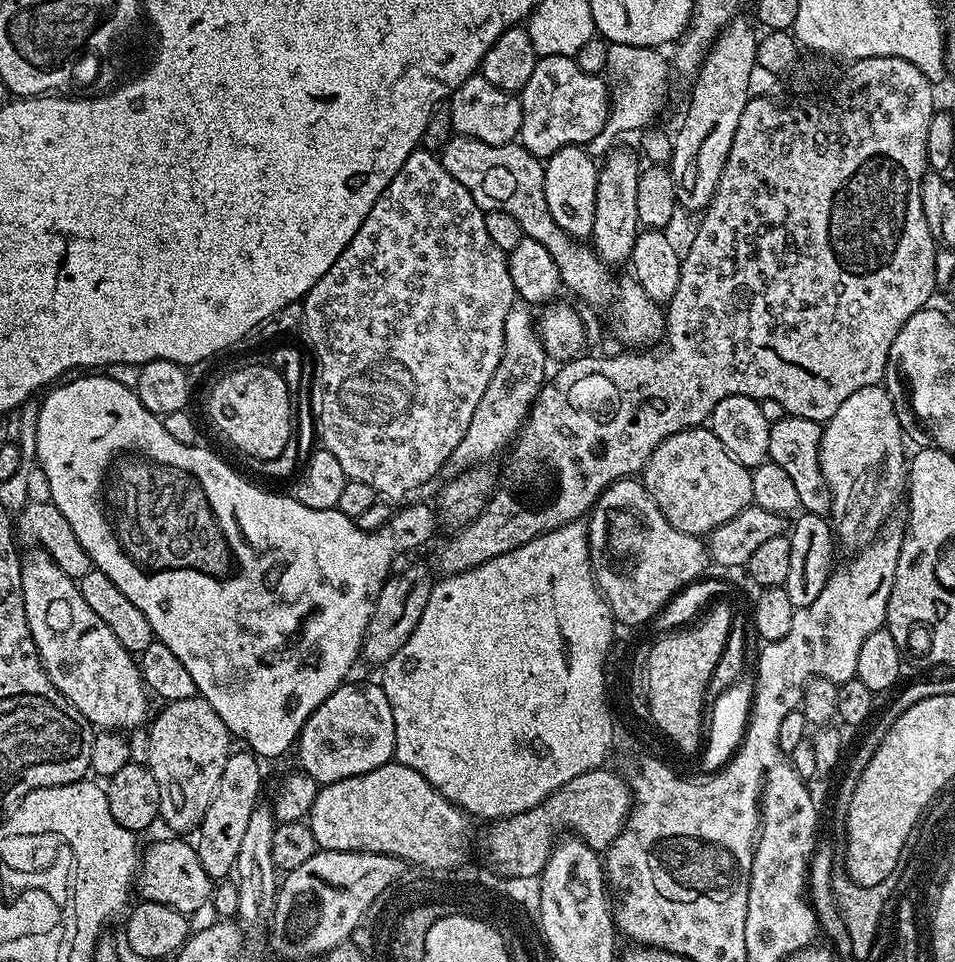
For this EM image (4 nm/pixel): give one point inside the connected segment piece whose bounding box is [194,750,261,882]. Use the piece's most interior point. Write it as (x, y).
(223, 826)

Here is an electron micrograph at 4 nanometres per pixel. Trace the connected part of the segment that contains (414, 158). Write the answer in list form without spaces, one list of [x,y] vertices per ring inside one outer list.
[[[427,150],[414,151],[410,154],[410,158],[406,158],[406,162],[402,162],[402,170],[398,170],[398,174],[394,174],[394,178],[388,183],[386,190],[378,198],[378,202],[374,202],[366,222],[362,222],[362,226],[358,230],[358,234],[354,234],[354,238],[350,238],[346,250],[342,250],[342,254],[336,259],[334,266],[330,266],[330,270],[326,270],[326,274],[322,274],[322,278],[318,278],[318,282],[302,301],[304,305],[302,328],[303,331],[308,331],[308,340],[312,343],[313,354],[316,355],[316,381],[312,384],[312,412],[316,415],[316,432],[320,435],[319,443],[326,450],[330,450],[330,454],[334,454],[334,458],[338,458],[338,462],[342,465],[342,470],[348,475],[349,480],[366,482],[366,486],[374,486],[377,494],[392,502],[400,499],[403,501],[408,498],[403,498],[403,496],[410,495],[415,488],[422,487],[427,480],[435,481],[439,477],[440,468],[446,462],[446,458],[450,458],[450,454],[454,454],[454,446],[458,446],[458,442],[462,442],[462,434],[466,434],[466,426],[470,426],[470,418],[474,418],[474,406],[478,406],[478,402],[482,402],[482,394],[486,394],[486,386],[490,386],[490,378],[494,378],[494,370],[498,370],[498,362],[502,358],[506,314],[509,308],[517,303],[518,297],[514,290],[514,282],[510,282],[507,255],[502,250],[498,250],[498,246],[494,246],[494,241],[490,239],[490,234],[486,230],[484,214],[485,212],[474,202],[474,198],[470,198],[466,186],[462,186],[462,182],[450,178],[450,174],[442,166],[437,153]]]

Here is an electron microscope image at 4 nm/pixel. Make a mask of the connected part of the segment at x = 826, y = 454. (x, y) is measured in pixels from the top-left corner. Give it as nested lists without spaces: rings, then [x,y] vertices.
[[[871,384],[850,394],[823,425],[820,472],[832,495],[830,523],[834,536],[851,550],[876,539],[906,492],[906,433],[900,427],[888,389]]]

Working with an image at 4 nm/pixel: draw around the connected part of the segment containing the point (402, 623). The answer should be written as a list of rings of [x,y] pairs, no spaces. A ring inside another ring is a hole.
[[[408,568],[400,573],[397,571],[384,581],[382,590],[376,596],[374,614],[366,626],[366,634],[360,647],[363,663],[377,666],[388,664],[390,658],[394,658],[394,654],[398,654],[398,650],[406,646],[406,638],[414,634],[414,626],[418,626],[418,618],[422,618],[422,610],[426,610],[426,602],[434,583],[429,569],[424,568]]]

